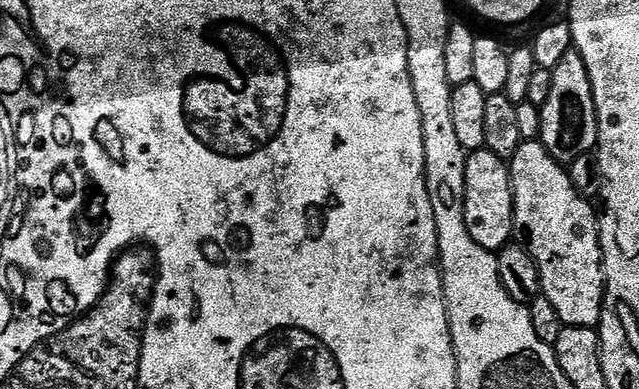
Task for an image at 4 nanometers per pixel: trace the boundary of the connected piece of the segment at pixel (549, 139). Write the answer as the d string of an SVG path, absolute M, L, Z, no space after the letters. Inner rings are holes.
M569 49L560 62L551 70L548 98L543 102L539 114L538 141L549 152L549 156L560 164L568 164L574 158L596 149L599 144L599 125L595 115L595 101L591 91L589 72L581 60L579 51Z

